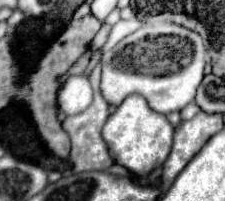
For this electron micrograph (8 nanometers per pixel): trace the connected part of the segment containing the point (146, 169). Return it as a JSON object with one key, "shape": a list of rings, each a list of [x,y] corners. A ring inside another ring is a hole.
{"shape":[[[132,95],[122,105],[118,105],[102,129],[102,137],[114,163],[136,175],[150,175],[154,169],[164,165],[172,149],[172,133],[174,127],[168,123],[168,119],[162,113],[152,111],[142,95]]]}

